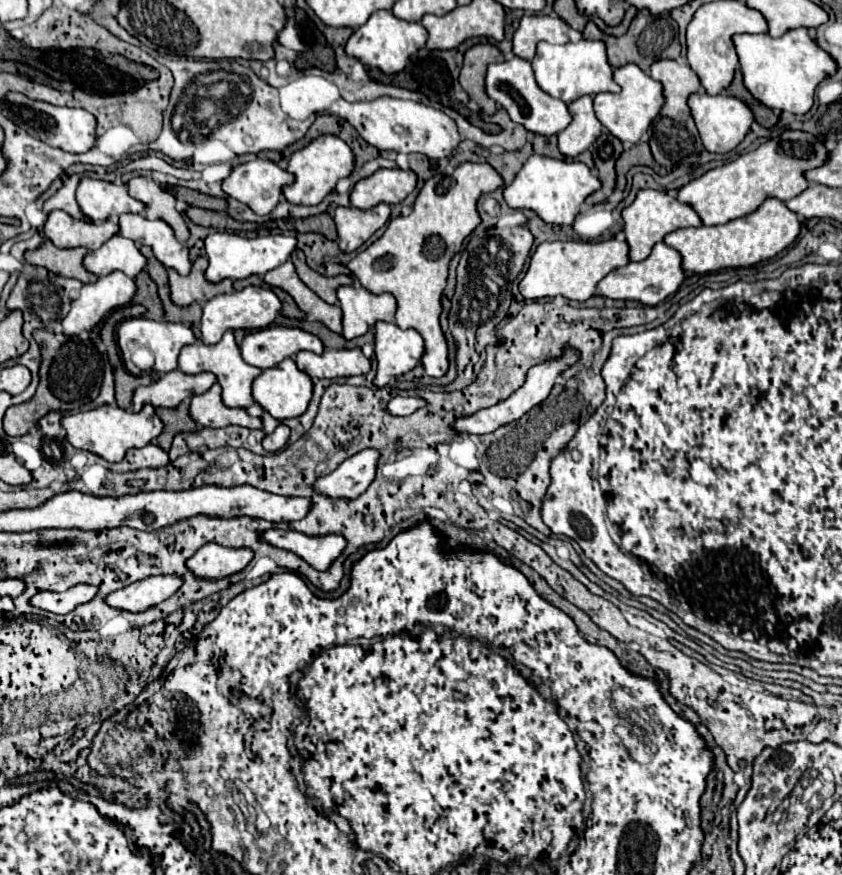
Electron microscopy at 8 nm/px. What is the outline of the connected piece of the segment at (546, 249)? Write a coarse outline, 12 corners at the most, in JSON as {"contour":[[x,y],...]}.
{"contour":[[621,238],[543,242],[519,292],[583,302],[629,262]]}

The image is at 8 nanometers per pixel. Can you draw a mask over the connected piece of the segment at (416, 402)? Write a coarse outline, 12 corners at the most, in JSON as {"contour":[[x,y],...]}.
{"contour":[[395,396],[389,402],[389,412],[409,416],[425,406],[421,398]]}

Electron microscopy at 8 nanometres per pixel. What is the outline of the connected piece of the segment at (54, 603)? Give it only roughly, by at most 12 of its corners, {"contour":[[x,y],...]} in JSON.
{"contour":[[77,584],[65,592],[37,592],[31,604],[69,614],[91,602],[97,586]]}

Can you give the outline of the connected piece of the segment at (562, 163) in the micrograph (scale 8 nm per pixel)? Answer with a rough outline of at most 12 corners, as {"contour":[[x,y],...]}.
{"contour":[[531,156],[503,190],[513,210],[573,224],[601,188],[577,160]]}

